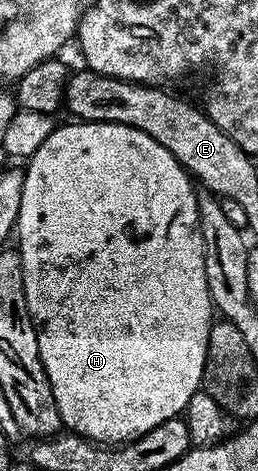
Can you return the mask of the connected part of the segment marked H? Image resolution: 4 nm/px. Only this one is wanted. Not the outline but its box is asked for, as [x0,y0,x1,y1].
[16,123,212,446]

